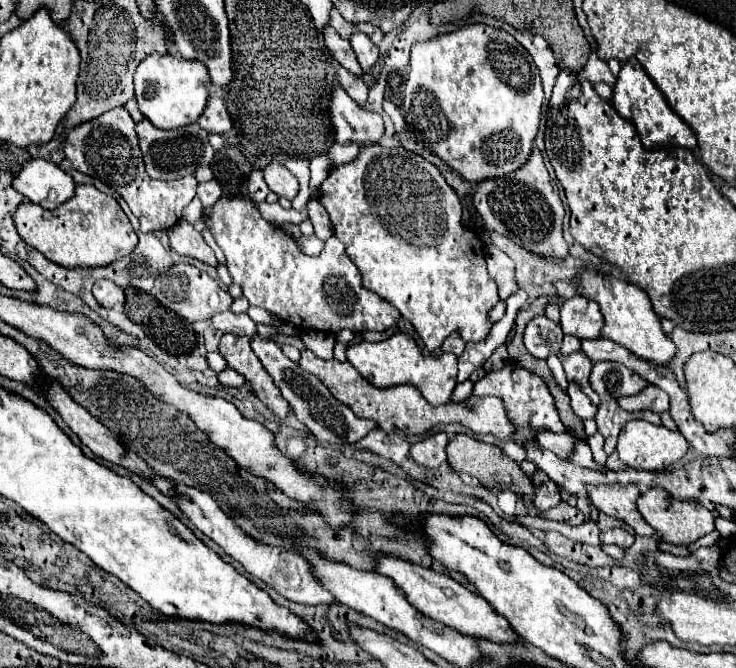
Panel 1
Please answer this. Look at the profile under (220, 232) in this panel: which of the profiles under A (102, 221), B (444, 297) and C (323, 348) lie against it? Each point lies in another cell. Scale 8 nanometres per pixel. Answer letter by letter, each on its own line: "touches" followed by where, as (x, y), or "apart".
A: apart
B: touches (361, 279)
C: touches (317, 330)

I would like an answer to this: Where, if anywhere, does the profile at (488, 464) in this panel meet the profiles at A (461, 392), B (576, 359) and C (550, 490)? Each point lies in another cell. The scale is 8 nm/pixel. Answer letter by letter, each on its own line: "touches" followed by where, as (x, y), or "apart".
A: apart
B: apart
C: touches (533, 485)

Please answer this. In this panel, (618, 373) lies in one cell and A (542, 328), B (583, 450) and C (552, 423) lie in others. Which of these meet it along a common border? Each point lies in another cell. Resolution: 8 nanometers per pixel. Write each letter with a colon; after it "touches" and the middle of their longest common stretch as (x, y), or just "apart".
A: apart
B: apart
C: apart

